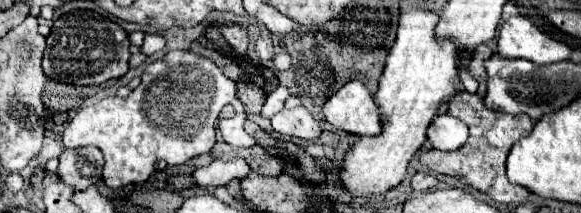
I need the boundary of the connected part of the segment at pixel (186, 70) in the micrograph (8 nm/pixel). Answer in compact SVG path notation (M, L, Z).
M176 50L166 54L164 58L150 62L142 72L142 82L136 90L132 90L126 98L108 96L94 106L88 106L72 116L64 130L64 146L78 148L78 146L98 146L104 154L104 172L102 178L110 188L122 188L128 184L146 182L154 172L156 162L166 162L170 166L184 164L194 156L208 154L216 144L216 120L220 110L232 104L234 108L242 110L242 102L236 98L236 82L226 78L222 70L206 56Z

